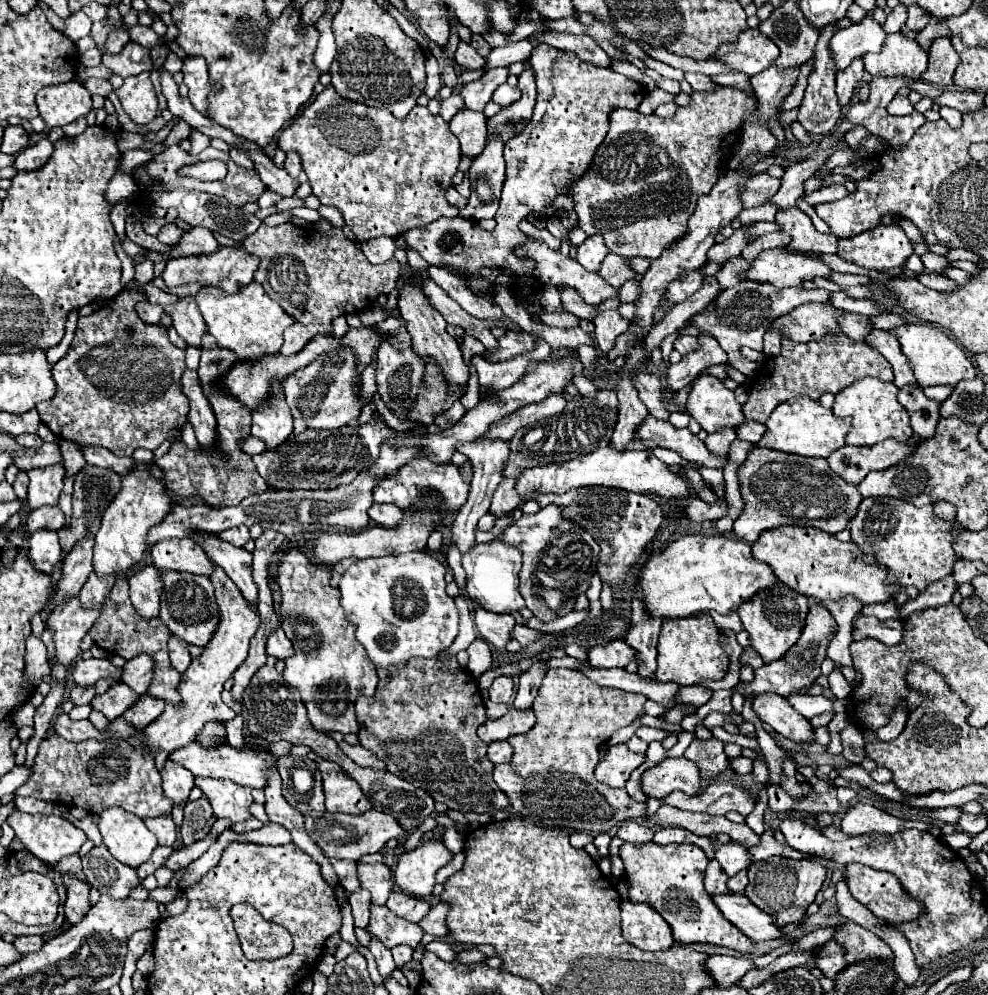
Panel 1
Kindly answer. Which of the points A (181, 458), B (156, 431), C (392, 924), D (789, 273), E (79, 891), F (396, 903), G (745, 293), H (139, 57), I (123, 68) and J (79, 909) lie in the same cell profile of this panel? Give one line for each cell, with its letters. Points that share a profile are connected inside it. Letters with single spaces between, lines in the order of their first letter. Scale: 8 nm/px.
A
B
C
D
E J
F
G
H I

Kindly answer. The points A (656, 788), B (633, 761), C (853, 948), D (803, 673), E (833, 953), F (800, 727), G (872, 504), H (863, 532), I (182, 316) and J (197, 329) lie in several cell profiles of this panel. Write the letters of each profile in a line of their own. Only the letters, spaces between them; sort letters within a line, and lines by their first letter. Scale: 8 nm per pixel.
A
B
C
D
E
F
G H
I J

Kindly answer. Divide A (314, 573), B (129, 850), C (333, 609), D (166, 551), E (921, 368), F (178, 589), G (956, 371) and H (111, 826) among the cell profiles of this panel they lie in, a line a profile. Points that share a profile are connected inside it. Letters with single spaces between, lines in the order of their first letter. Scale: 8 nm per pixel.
A C
B H
D
E G
F

